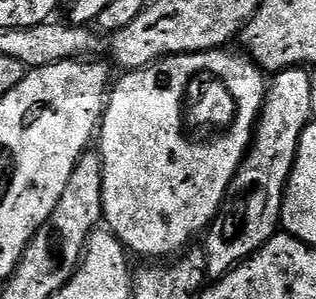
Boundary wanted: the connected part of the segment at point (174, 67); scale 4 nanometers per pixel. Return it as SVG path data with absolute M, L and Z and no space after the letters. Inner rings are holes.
M220 49L199 51L195 55L168 55L166 59L152 63L150 67L127 71L124 79L111 91L111 100L103 115L103 128L99 131L97 144L99 156L103 158L103 218L111 234L132 256L144 255L147 258L144 260L147 261L165 261L169 255L175 257L184 249L190 248L194 244L191 242L198 235L200 238L218 217L221 205L227 198L229 185L251 149L251 140L255 138L255 124L263 109L269 79L254 59L243 53L230 55L229 52L230 50ZM195 71L203 77L207 77L211 71L225 75L241 111L237 129L233 129L231 135L199 147L193 147L193 142L186 137L189 121L185 121L187 117L179 111L179 107L183 107L183 87Z

